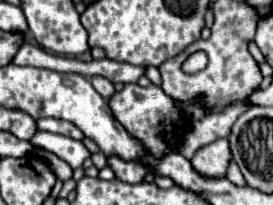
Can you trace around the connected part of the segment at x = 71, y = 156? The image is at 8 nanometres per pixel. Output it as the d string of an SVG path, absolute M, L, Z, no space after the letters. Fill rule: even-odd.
M39 131L33 135L31 143L39 149L51 151L57 157L61 157L65 163L71 165L71 169L77 169L83 165L83 161L89 157L89 151L85 149L85 145L81 141L75 141L71 137L65 135L57 135L57 133L47 133L47 131Z

